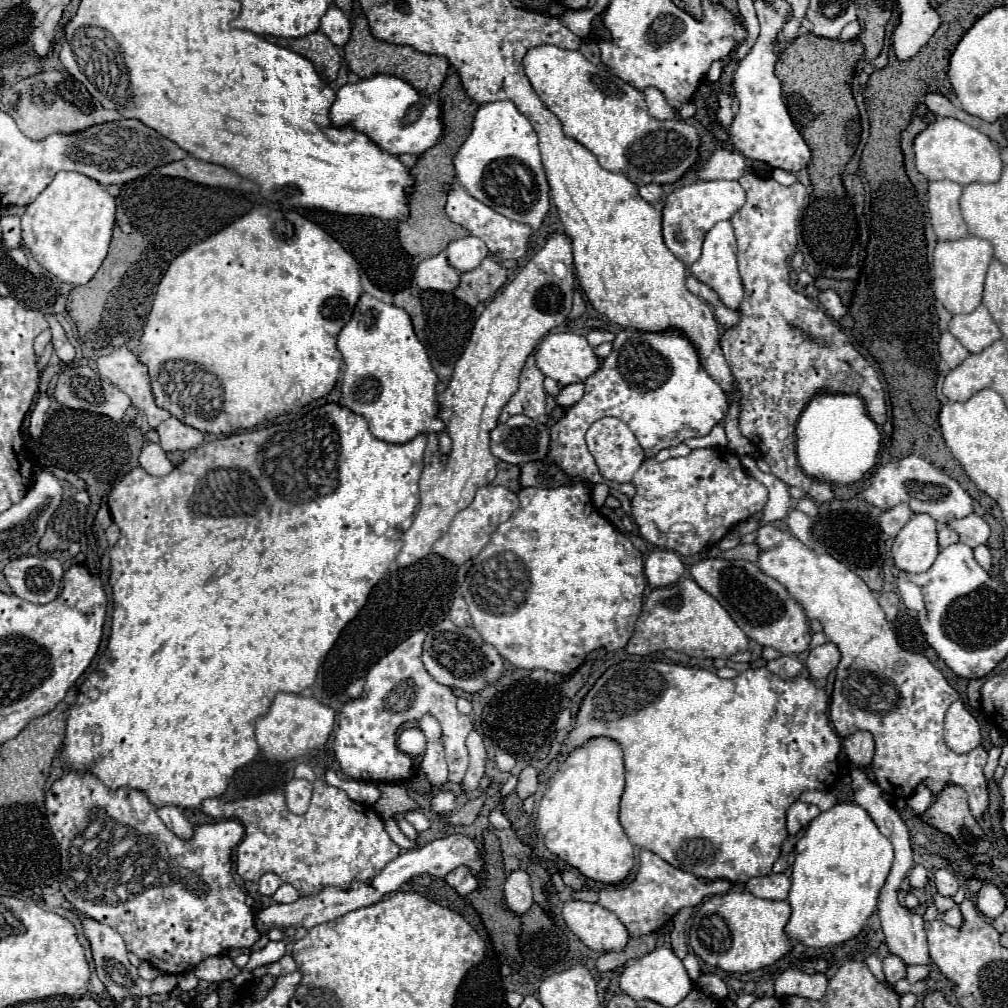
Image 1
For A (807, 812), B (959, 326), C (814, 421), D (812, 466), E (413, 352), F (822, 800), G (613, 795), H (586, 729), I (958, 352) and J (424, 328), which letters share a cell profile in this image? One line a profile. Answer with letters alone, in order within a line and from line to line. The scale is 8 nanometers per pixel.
A
B
C D
E
F
G
H
I
J

